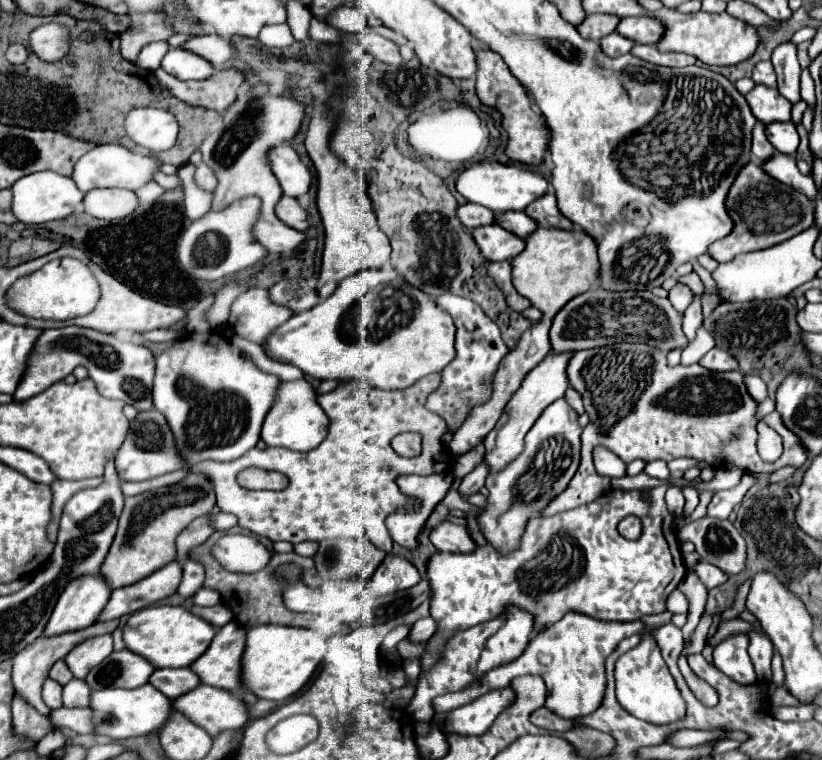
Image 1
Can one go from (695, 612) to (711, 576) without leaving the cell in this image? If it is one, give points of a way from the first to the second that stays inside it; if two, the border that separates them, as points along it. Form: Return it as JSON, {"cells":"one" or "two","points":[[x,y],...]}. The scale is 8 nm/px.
{"cells":"two","points":[[687,572],[697,574],[702,584],[709,591]]}

